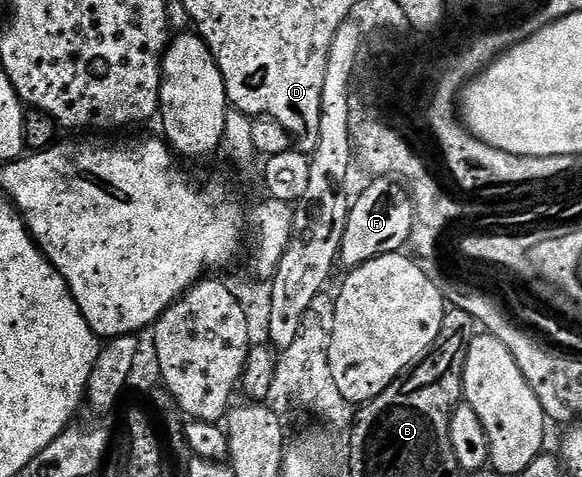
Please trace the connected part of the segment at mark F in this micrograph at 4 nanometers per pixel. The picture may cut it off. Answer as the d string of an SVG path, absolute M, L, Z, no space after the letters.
M373 178L368 182L370 184L362 190L361 197L352 201L346 218L339 260L349 270L388 252L401 252L413 234L415 217L409 189L393 178Z

